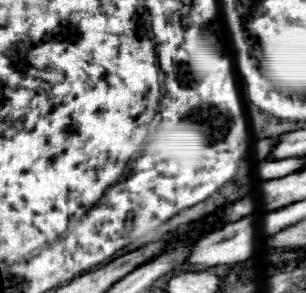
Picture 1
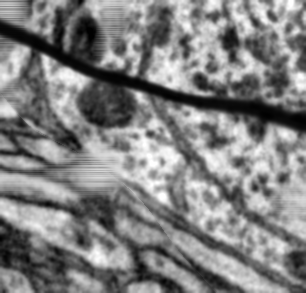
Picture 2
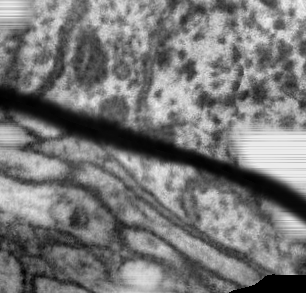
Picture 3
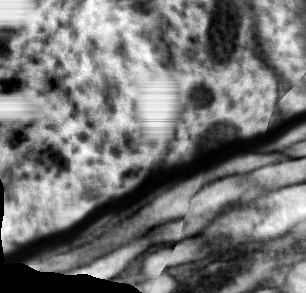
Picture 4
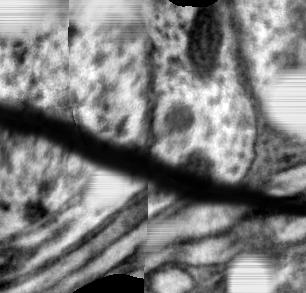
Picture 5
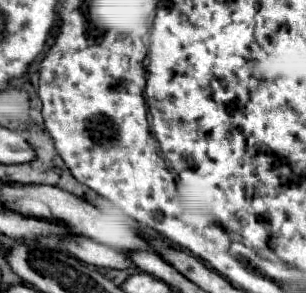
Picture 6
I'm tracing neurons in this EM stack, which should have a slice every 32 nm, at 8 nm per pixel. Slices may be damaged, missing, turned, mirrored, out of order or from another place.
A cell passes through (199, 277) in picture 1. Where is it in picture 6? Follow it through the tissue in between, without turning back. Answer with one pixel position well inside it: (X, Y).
(145, 289)

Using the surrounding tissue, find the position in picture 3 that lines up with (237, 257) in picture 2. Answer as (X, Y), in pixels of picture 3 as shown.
(251, 264)

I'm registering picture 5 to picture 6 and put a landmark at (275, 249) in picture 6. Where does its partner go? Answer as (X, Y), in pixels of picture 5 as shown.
(35, 218)

